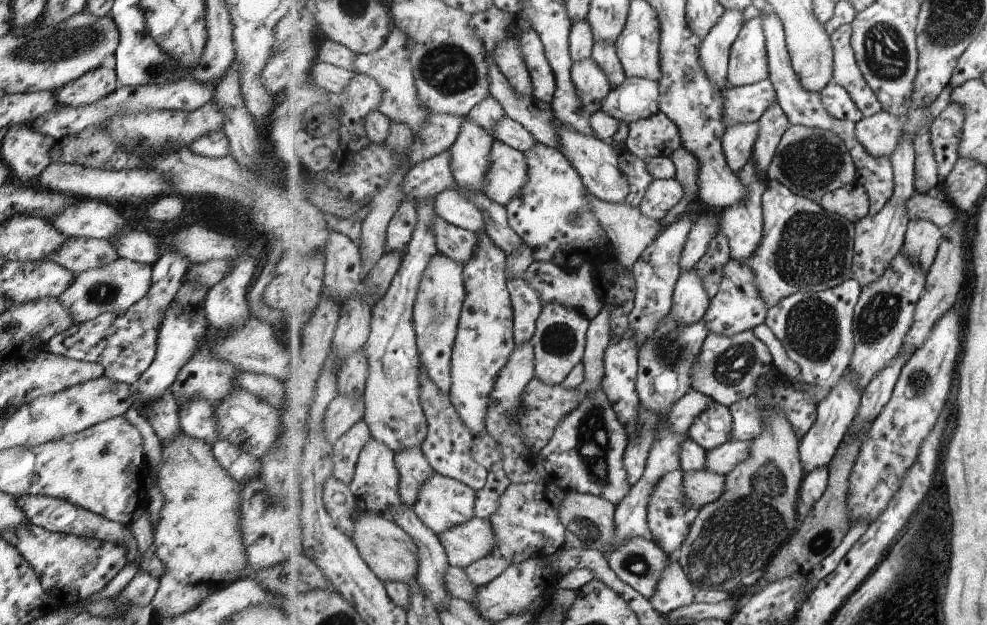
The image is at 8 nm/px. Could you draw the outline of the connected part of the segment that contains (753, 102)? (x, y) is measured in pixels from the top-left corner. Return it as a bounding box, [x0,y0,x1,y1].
[723,78,778,130]

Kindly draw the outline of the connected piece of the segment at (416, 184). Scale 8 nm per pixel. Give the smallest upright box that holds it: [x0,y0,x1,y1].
[401,150,456,211]

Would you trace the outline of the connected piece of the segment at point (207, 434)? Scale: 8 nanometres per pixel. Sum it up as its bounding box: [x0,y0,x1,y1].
[177,397,217,446]

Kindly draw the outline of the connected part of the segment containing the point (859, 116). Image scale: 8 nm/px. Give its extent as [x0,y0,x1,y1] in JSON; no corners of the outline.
[821,80,864,123]

